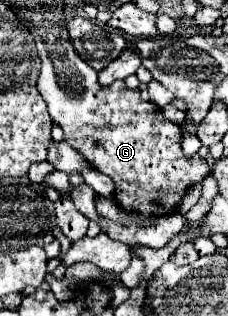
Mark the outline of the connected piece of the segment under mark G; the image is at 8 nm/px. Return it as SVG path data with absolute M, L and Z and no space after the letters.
M21 20L21 24L29 24L29 28L37 26L37 32L33 32L33 36L42 64L37 87L47 104L49 114L53 114L53 122L63 128L65 142L71 144L77 152L81 152L85 160L93 164L93 168L113 178L115 200L125 212L139 212L145 216L171 214L175 206L179 206L179 200L185 190L207 174L207 162L203 158L183 156L181 128L169 122L159 106L141 100L139 90L127 90L123 86L123 80L117 80L109 86L101 86L97 70L85 64L69 42L65 20Z

